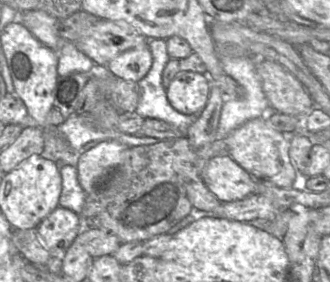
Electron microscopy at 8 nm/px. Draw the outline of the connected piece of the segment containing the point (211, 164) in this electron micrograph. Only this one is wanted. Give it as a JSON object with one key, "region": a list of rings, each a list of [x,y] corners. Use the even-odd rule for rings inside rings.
{"region":[[[229,154],[211,158],[202,172],[202,180],[221,203],[242,200],[255,192],[255,179]]]}

